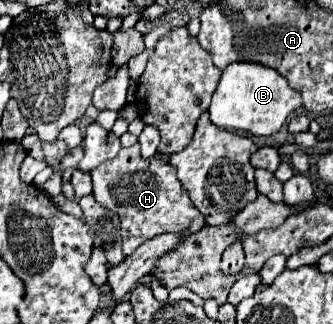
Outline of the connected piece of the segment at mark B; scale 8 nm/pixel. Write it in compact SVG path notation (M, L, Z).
M247 62L229 64L229 68L223 70L209 106L209 118L215 126L225 130L247 130L253 136L271 136L279 132L293 114L301 112L301 94L293 90L289 82L277 74L277 70Z

